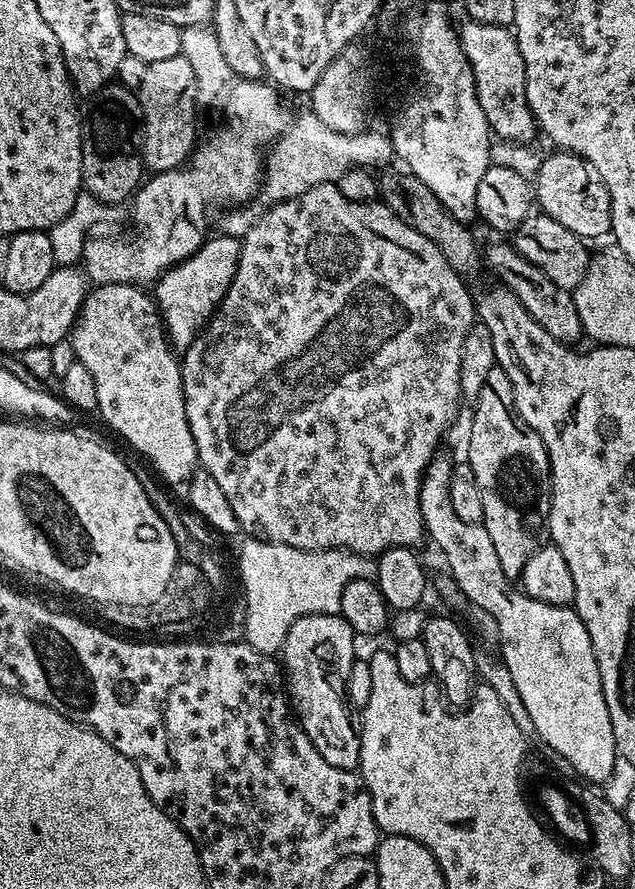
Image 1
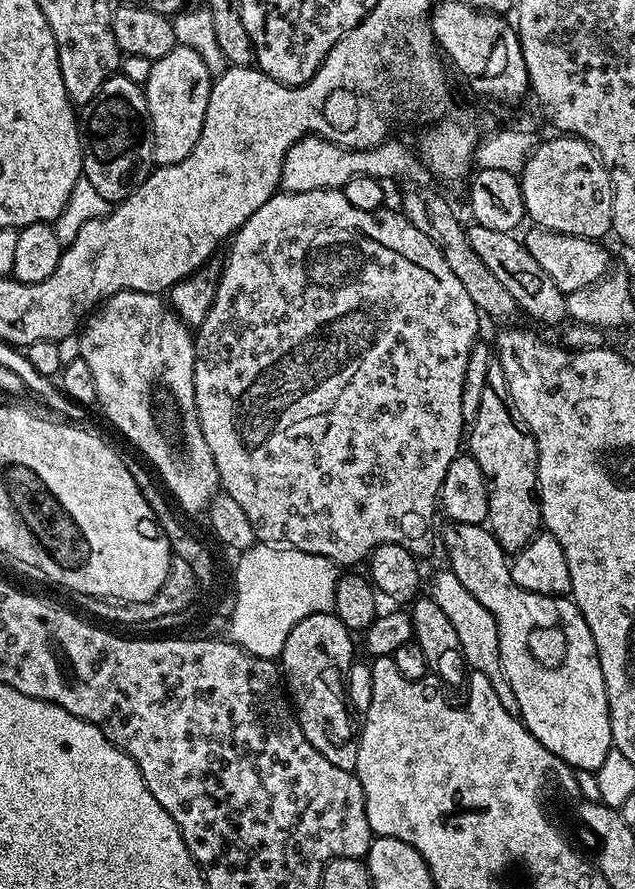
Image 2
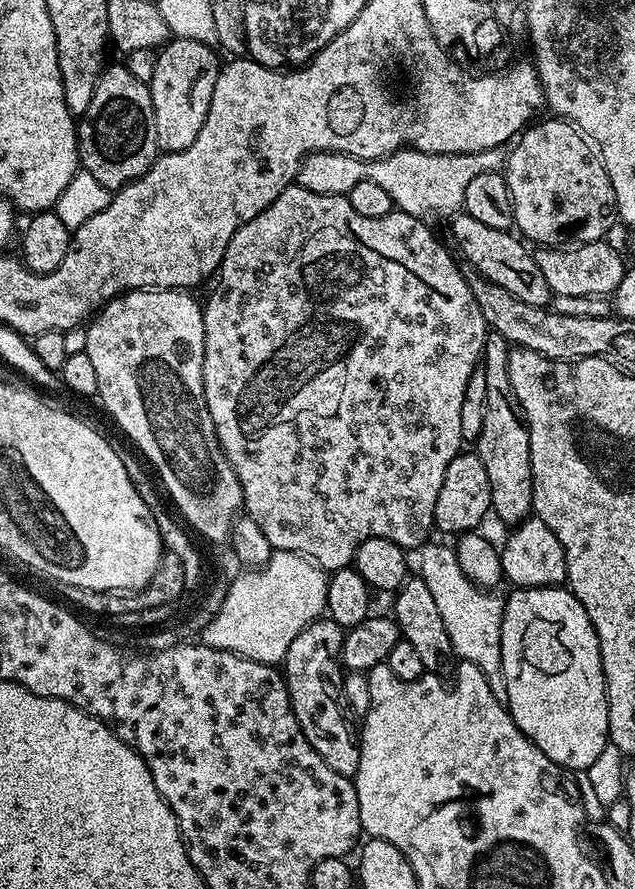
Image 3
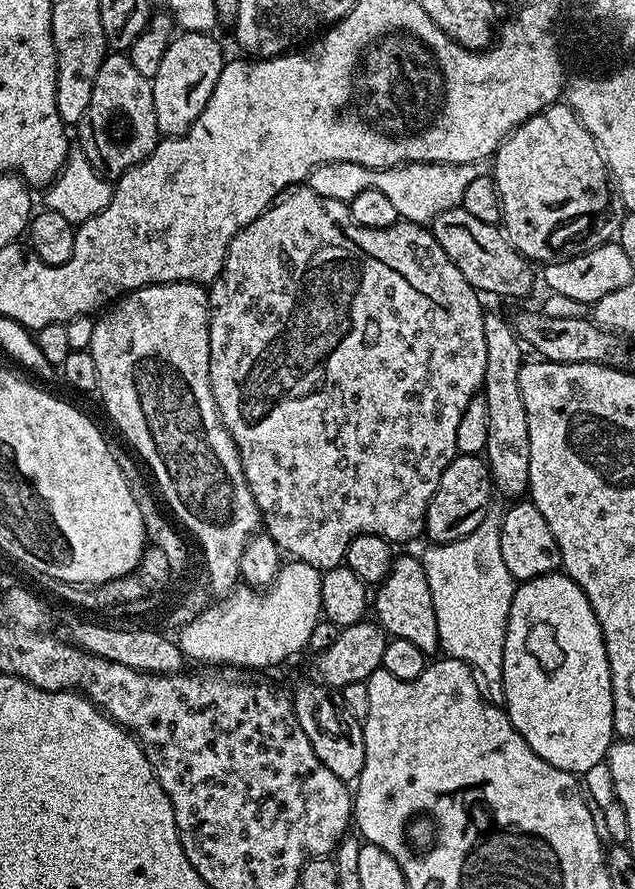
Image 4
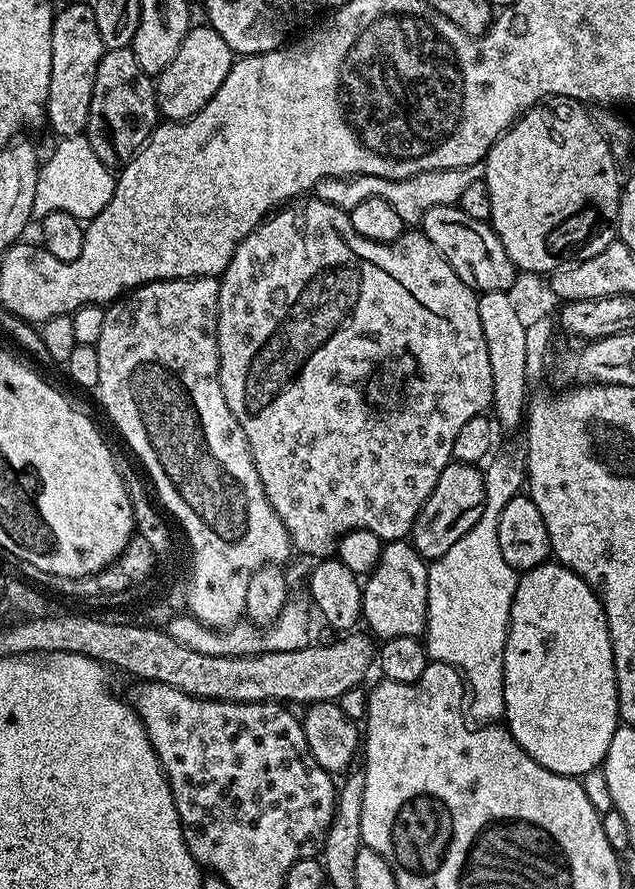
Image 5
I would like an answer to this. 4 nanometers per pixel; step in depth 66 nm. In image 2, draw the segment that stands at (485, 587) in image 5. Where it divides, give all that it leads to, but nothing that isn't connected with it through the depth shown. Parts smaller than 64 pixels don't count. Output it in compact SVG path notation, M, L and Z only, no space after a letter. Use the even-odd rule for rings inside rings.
M451 570L443 571L433 574L430 595L432 600L438 602L440 609L445 612L446 618L450 618L450 623L454 626L455 633L458 634L458 643L462 646L465 665L472 672L486 674L502 706L506 706L510 714L519 716L518 698L514 698L514 690L510 690L510 682L504 676L504 667L500 661L498 626L494 622L494 614L490 614L490 610L486 610L486 606L482 606L482 602L478 602L478 598L474 598L474 594L470 594L470 590L462 586L462 582L458 582L458 578Z

